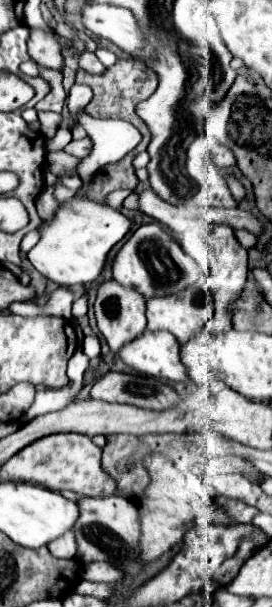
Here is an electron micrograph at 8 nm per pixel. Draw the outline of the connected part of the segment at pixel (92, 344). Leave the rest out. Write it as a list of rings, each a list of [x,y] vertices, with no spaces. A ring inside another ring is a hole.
[[[85,336],[85,340],[83,340],[83,352],[85,352],[91,360],[93,360],[93,358],[99,358],[101,346],[99,346],[97,336]]]

